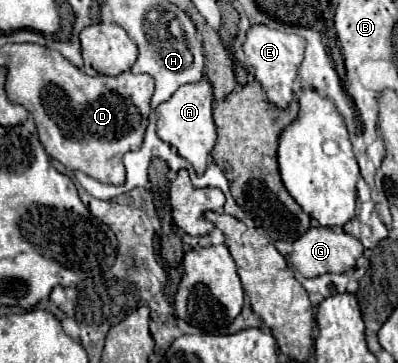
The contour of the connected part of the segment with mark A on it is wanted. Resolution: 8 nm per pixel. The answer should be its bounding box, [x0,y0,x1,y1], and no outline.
[155,78,217,176]

